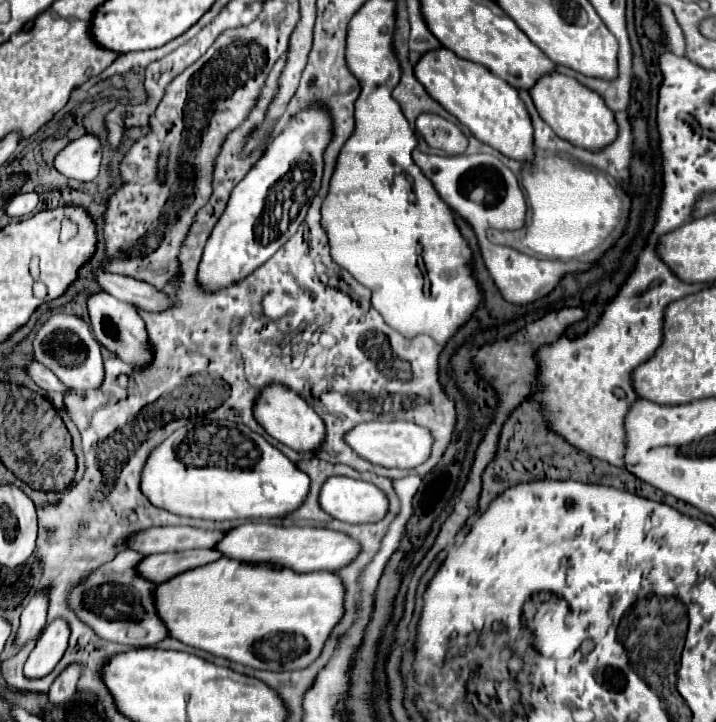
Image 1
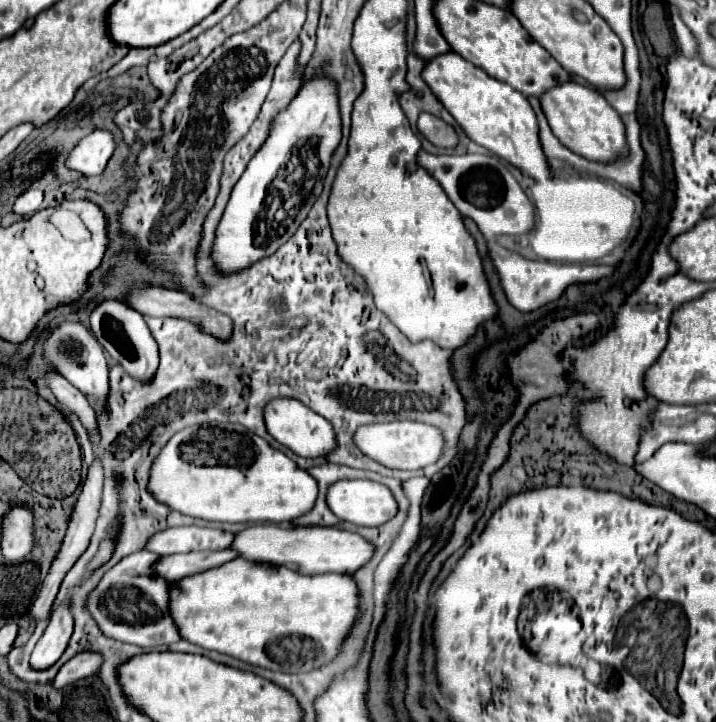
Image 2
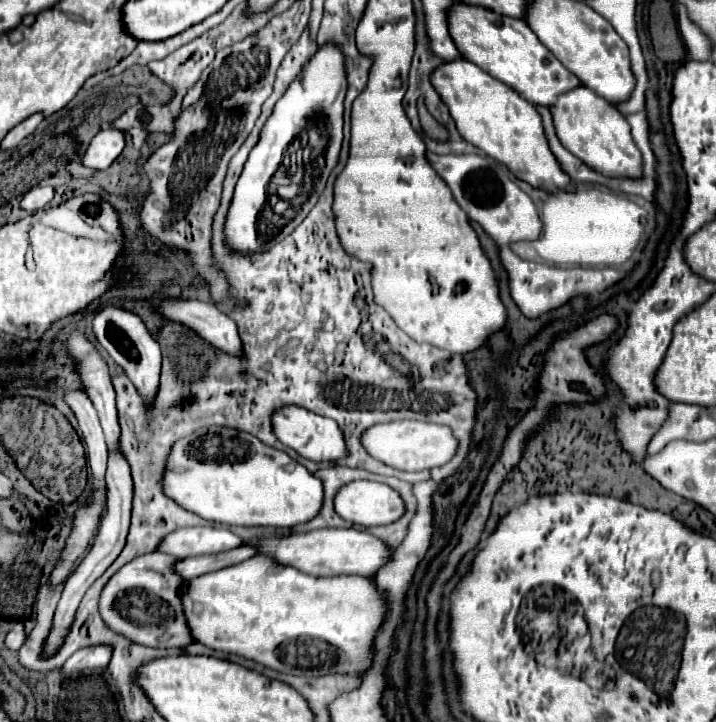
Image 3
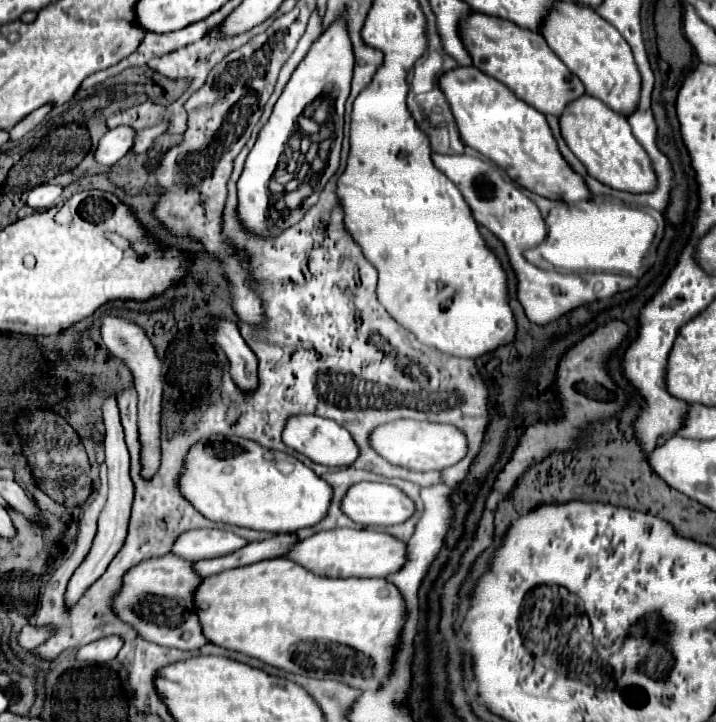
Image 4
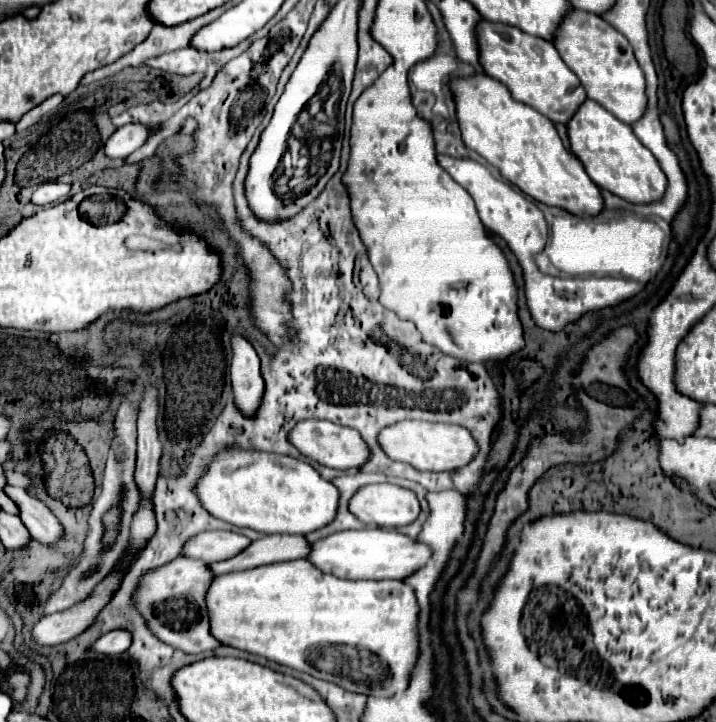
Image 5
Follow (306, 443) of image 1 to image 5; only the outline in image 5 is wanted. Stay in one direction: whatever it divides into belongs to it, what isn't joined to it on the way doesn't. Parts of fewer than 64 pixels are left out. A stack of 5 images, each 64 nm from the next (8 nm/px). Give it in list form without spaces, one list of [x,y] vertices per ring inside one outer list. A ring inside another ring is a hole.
[[[308,418],[298,422],[292,430],[290,430],[290,444],[294,448],[298,448],[298,452],[302,452],[304,456],[308,456],[310,460],[328,466],[328,468],[336,468],[336,470],[352,470],[352,468],[360,468],[370,452],[366,442],[360,438],[360,434],[354,428],[346,428],[346,426],[338,426],[330,420],[316,420],[316,418]]]

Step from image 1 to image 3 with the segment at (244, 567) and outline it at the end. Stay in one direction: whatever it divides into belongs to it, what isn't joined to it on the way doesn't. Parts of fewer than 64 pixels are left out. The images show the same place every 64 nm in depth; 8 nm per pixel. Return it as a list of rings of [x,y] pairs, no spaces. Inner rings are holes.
[[[254,556],[242,564],[232,564],[188,580],[180,590],[180,598],[194,642],[294,676],[322,676],[330,672],[358,674],[366,670],[372,658],[376,628],[382,624],[386,612],[384,596],[380,596],[376,586],[364,576],[312,578],[292,566],[274,562],[268,556]]]

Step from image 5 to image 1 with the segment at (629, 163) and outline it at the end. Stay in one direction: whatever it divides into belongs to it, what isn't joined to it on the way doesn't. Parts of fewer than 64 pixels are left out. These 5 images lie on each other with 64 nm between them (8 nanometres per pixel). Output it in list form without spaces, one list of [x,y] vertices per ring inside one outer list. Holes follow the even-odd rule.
[[[560,72],[546,74],[542,80],[536,80],[536,86],[532,86],[528,92],[536,110],[546,120],[546,124],[560,138],[576,146],[582,146],[586,150],[600,150],[608,146],[618,134],[614,114],[606,108],[604,100],[596,96],[596,92],[592,92],[590,88],[586,88],[584,84],[580,84],[570,76],[564,76]]]

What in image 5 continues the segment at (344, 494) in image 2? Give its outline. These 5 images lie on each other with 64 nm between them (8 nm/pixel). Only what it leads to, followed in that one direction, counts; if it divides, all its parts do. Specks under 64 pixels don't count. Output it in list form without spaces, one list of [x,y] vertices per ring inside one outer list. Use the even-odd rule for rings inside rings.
[[[368,484],[352,496],[350,512],[364,524],[398,528],[416,520],[420,504],[416,494],[406,488],[394,484]]]

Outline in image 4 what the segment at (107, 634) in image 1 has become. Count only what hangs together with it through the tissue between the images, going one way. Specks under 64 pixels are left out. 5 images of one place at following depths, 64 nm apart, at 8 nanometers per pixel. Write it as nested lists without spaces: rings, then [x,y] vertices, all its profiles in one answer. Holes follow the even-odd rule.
[[[176,554],[142,560],[122,576],[122,586],[112,598],[112,612],[118,620],[128,622],[140,638],[152,644],[178,650],[198,650],[206,644],[196,608],[192,606],[192,594],[198,584],[200,576],[192,570],[192,562],[182,560]]]

